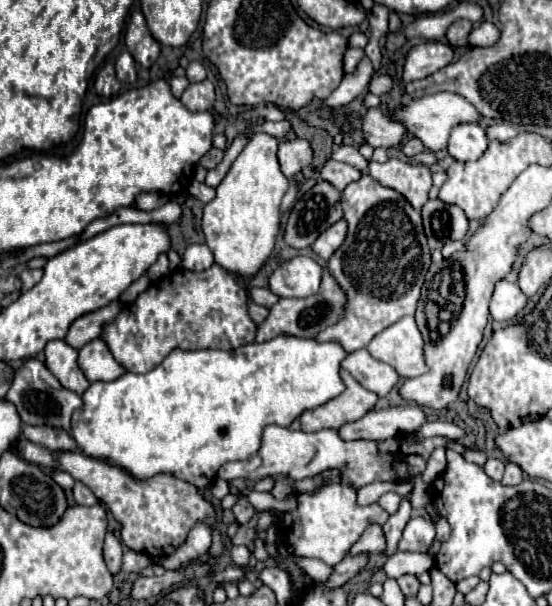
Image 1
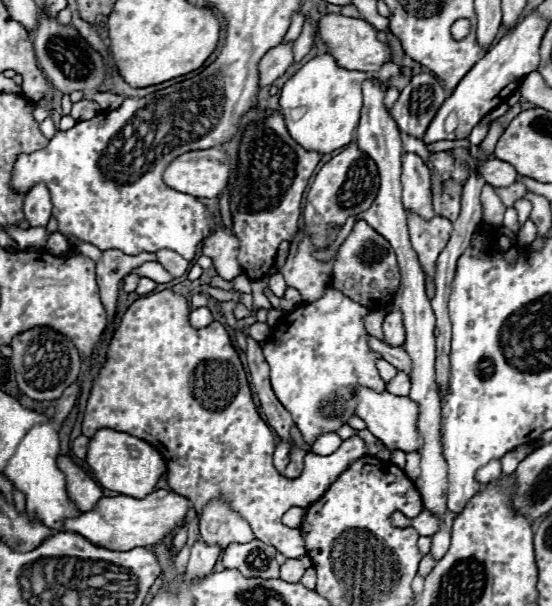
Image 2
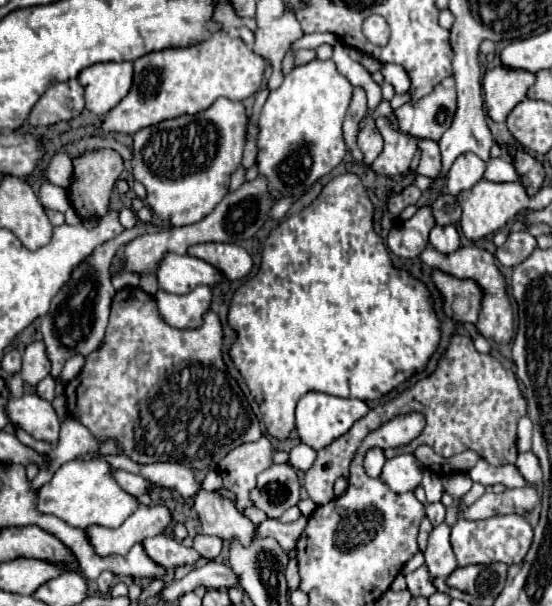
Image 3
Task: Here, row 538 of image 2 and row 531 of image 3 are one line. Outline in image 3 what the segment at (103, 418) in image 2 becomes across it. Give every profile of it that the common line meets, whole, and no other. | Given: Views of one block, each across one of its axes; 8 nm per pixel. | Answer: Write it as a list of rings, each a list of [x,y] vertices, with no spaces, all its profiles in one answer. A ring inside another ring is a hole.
[[[300,516],[296,522],[290,522],[290,524],[284,524],[280,520],[264,520],[262,524],[258,524],[258,536],[272,536],[280,542],[280,546],[284,550],[292,550],[296,548],[296,542],[298,542],[298,536],[304,532],[306,528],[306,518]]]

